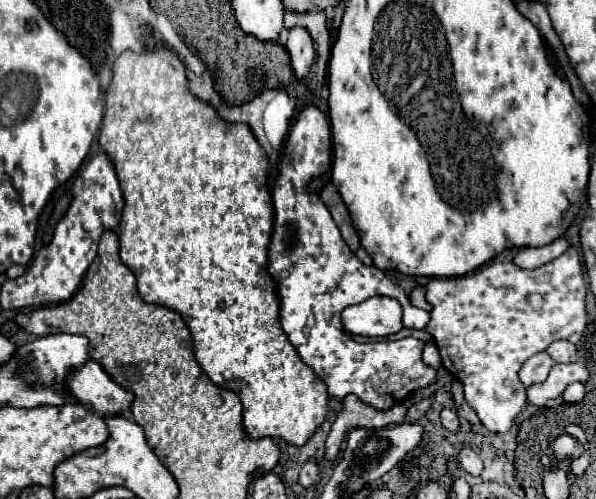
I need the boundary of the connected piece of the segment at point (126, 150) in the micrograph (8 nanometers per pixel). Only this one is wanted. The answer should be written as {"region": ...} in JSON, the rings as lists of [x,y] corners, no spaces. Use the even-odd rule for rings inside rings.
{"region":[[[156,48],[156,50],[144,50],[144,52],[132,52],[126,50],[122,52],[116,62],[114,62],[114,78],[112,84],[106,92],[106,106],[104,106],[104,118],[102,118],[102,128],[98,136],[100,150],[110,156],[114,170],[118,174],[120,188],[124,192],[124,212],[120,220],[120,260],[124,266],[128,266],[136,280],[138,280],[138,294],[142,296],[144,302],[156,304],[170,308],[178,312],[188,326],[192,340],[194,340],[194,356],[200,368],[210,376],[210,380],[220,386],[220,388],[230,388],[234,390],[244,406],[244,432],[248,438],[258,440],[258,438],[282,438],[284,442],[292,446],[304,446],[308,438],[316,432],[316,428],[324,422],[326,412],[328,412],[328,392],[322,380],[316,378],[316,374],[300,360],[292,344],[288,342],[280,320],[278,320],[278,298],[274,292],[274,284],[268,276],[268,242],[270,242],[270,232],[272,232],[272,198],[270,190],[266,184],[266,168],[268,168],[268,158],[260,144],[256,142],[254,134],[246,124],[228,124],[220,120],[214,112],[212,106],[200,102],[194,94],[188,92],[188,82],[186,82],[186,72],[184,64],[178,60],[178,56],[168,50],[168,48]],[[238,376],[240,384],[232,384],[230,378]]]}

